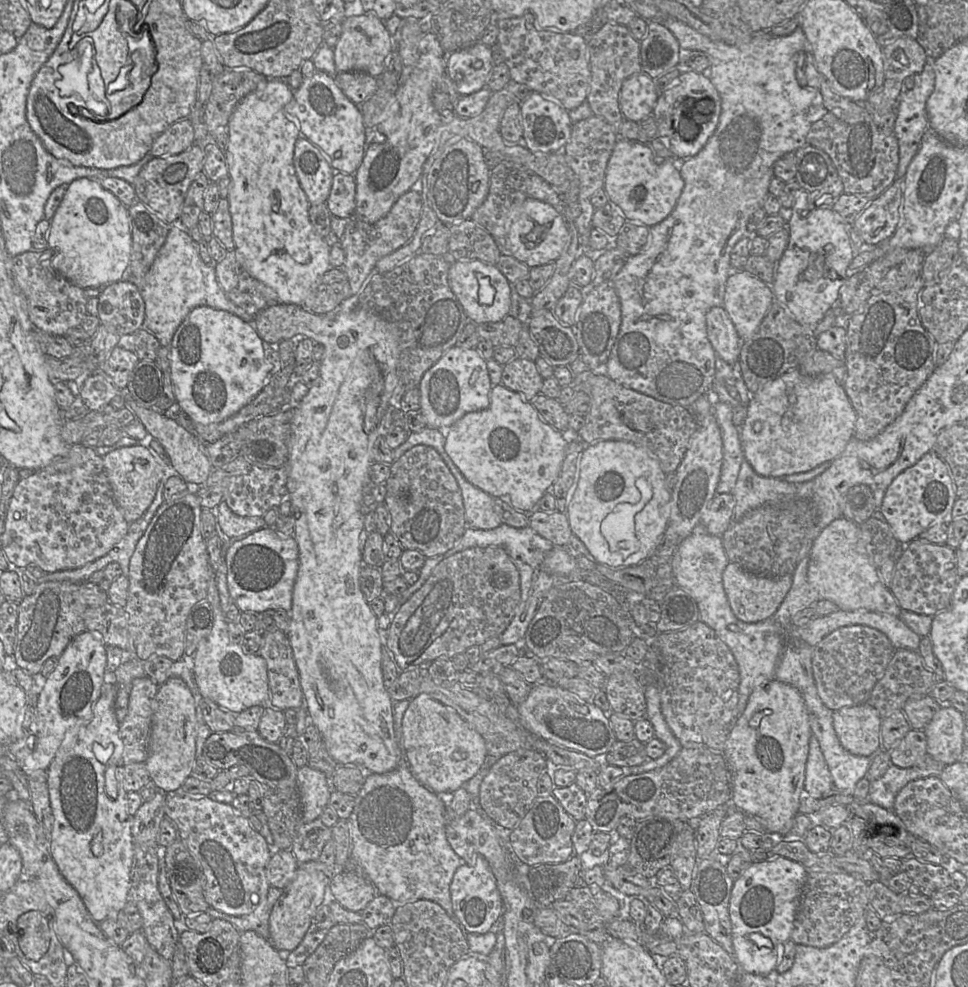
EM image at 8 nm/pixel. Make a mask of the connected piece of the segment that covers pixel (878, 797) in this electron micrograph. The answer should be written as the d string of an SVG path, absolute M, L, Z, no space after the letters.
M890 764L885 774L869 783L869 801L887 810L893 810L898 792L909 782L927 778L917 774L915 768L899 768Z

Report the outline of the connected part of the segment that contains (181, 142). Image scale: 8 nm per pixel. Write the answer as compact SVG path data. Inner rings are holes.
M190 118L181 119L170 125L154 141L150 153L152 157L179 154L189 149L195 140L195 129Z

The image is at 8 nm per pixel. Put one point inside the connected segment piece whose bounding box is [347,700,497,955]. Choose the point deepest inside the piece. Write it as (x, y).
(398, 826)

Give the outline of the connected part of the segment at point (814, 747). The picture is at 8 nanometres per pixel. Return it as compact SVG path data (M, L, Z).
M815 735L809 740L806 763L804 794L812 798L822 798L834 789L830 770Z

